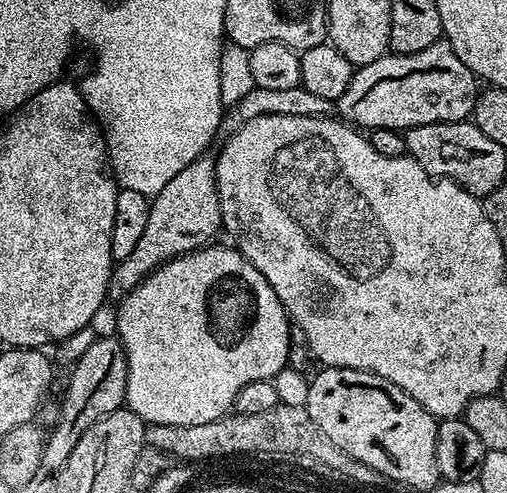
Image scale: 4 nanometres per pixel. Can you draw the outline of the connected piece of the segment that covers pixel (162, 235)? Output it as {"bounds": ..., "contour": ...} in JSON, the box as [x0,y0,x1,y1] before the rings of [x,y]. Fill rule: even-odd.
{"bounds":[108,157,222,300],"contour":[[[202,157],[192,162],[179,176],[174,176],[164,188],[152,195],[147,216],[147,228],[139,244],[127,260],[116,263],[109,278],[108,297],[120,300],[132,292],[143,279],[160,268],[165,262],[181,254],[189,254],[206,245],[216,230],[222,229],[221,205],[217,191],[217,164],[212,157]]]}

